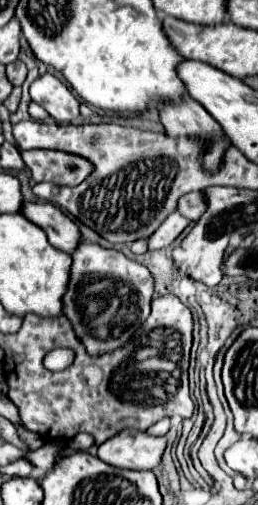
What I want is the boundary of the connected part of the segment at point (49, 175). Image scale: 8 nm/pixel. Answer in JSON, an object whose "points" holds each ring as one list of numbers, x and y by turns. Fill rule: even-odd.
{"points":[[32,149,21,152,21,156,25,165,31,169,32,179,39,183,47,181,61,187,79,185,87,175,91,175,93,169,93,165,87,159,65,151]]}

